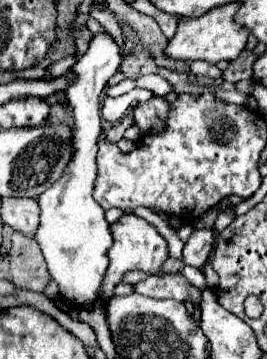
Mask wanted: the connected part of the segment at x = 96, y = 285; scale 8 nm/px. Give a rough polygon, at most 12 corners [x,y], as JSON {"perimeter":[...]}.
{"perimeter":[[92,37],[66,91],[74,157],[38,197],[36,241],[60,295],[98,295],[112,247],[92,199],[100,95],[118,71]]}

